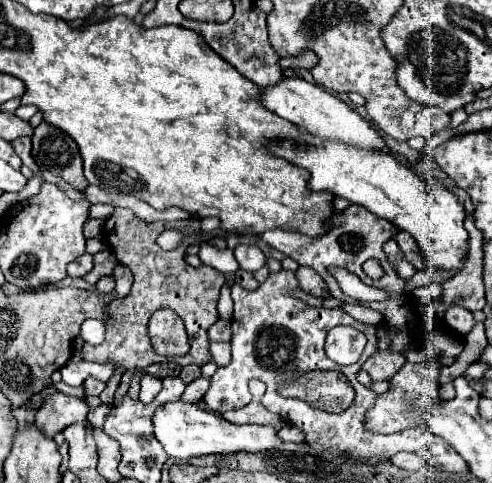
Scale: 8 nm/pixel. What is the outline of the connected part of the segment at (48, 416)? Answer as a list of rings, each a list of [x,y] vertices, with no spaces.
[[[48,394],[36,412],[36,426],[52,438],[70,424],[84,422],[86,414],[88,404],[84,398],[68,394]]]

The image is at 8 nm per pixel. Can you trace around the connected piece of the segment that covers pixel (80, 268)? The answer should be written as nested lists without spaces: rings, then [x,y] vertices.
[[[82,254],[80,258],[76,258],[70,266],[68,266],[68,276],[72,278],[82,278],[84,274],[88,274],[92,270],[92,256],[90,254]]]

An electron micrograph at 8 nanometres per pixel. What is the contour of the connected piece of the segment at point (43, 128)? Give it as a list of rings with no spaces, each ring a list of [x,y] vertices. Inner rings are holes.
[[[42,122],[32,134],[32,158],[40,170],[50,170],[52,174],[66,180],[76,190],[86,190],[88,182],[82,174],[82,158],[78,144],[60,128]]]

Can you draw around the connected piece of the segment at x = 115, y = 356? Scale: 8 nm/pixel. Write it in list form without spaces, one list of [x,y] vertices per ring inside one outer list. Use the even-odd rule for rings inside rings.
[[[116,208],[116,212],[106,220],[104,232],[110,248],[114,250],[118,262],[126,264],[132,270],[134,284],[132,290],[126,298],[120,300],[120,304],[108,304],[108,314],[110,320],[106,322],[106,338],[98,346],[82,344],[80,354],[88,362],[116,362],[120,368],[134,368],[134,370],[144,370],[150,364],[158,362],[172,362],[178,366],[188,366],[188,364],[198,364],[204,366],[206,362],[212,360],[210,356],[210,344],[208,344],[208,328],[218,320],[216,312],[216,302],[220,296],[220,288],[224,286],[224,276],[222,272],[210,268],[210,266],[188,266],[184,262],[184,252],[188,244],[194,244],[194,236],[184,236],[182,244],[170,252],[162,250],[156,244],[158,234],[162,234],[168,228],[176,228],[182,234],[198,234],[200,230],[200,220],[184,220],[184,226],[176,226],[170,222],[142,222],[128,208]],[[160,308],[172,308],[174,312],[180,314],[180,318],[186,324],[188,338],[190,338],[190,352],[186,356],[158,356],[154,348],[150,346],[150,336],[146,334],[146,326],[150,316],[160,310]]]

